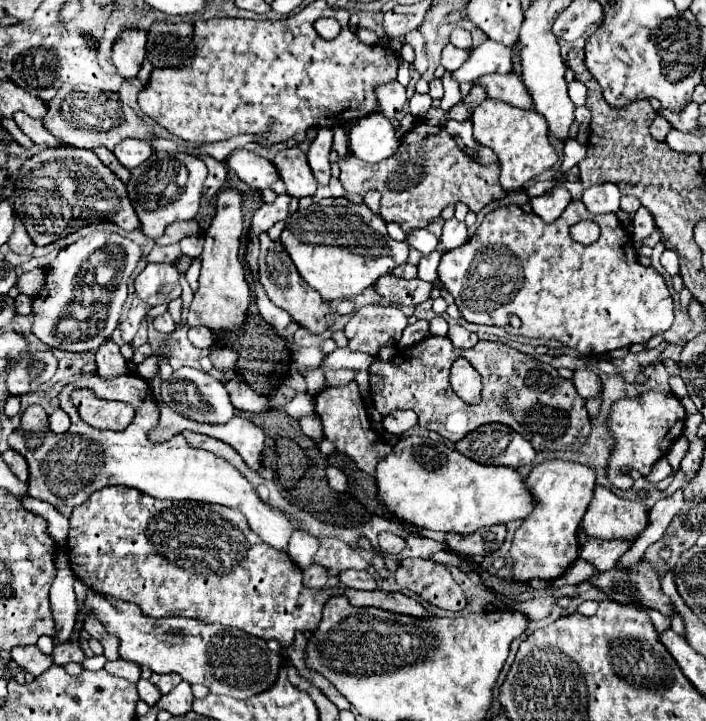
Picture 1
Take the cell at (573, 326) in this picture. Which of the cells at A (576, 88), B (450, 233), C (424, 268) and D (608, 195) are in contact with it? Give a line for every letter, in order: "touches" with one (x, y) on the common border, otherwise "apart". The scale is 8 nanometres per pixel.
A: apart
B: touches (459, 246)
C: touches (438, 266)
D: touches (595, 214)

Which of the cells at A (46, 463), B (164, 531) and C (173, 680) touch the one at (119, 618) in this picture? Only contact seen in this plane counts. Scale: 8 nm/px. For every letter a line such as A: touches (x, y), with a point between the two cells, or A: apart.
A: apart
B: touches (177, 615)
C: touches (168, 673)

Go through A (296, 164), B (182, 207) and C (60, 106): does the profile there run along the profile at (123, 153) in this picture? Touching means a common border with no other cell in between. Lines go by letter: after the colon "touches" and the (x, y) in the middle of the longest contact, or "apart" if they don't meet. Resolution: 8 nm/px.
A: apart
B: touches (142, 162)
C: touches (130, 137)

